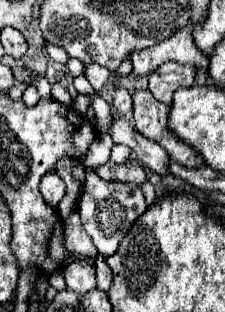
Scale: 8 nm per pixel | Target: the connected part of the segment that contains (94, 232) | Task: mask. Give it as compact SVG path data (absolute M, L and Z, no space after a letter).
M87 169L85 173L87 173L87 179L85 179L83 195L79 201L81 223L83 223L83 229L89 233L89 237L93 239L97 251L103 257L109 257L109 255L117 253L121 237L125 237L129 233L131 225L147 211L147 203L145 203L141 189L137 189L135 185L103 181L101 177L97 177L97 173L93 169Z

